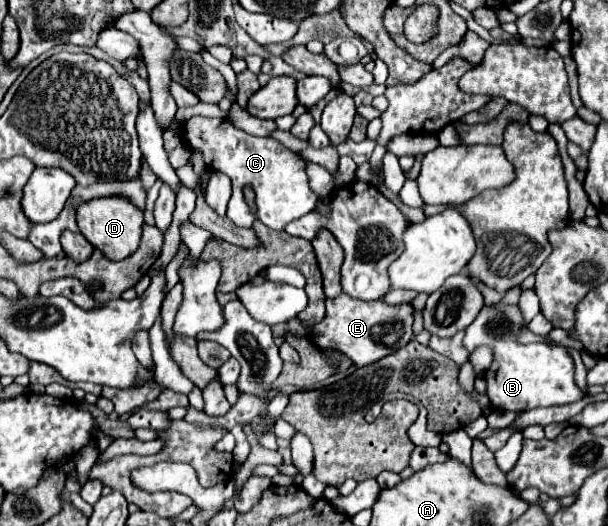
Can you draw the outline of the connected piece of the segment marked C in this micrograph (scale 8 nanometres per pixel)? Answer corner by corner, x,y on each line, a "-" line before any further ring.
192,117
184,123
184,139
188,147
196,147
204,153
204,161
210,169
226,173
232,179
232,197
230,197
230,209
226,217
240,227
252,227
252,213
244,201
242,187
252,185
256,193
256,205
258,205
258,219
274,229
284,231
284,227
310,213
316,207
316,193
308,187
308,177
304,171
304,159
280,145
278,141
270,137
252,137
240,129
236,129
226,119
206,119
206,117

